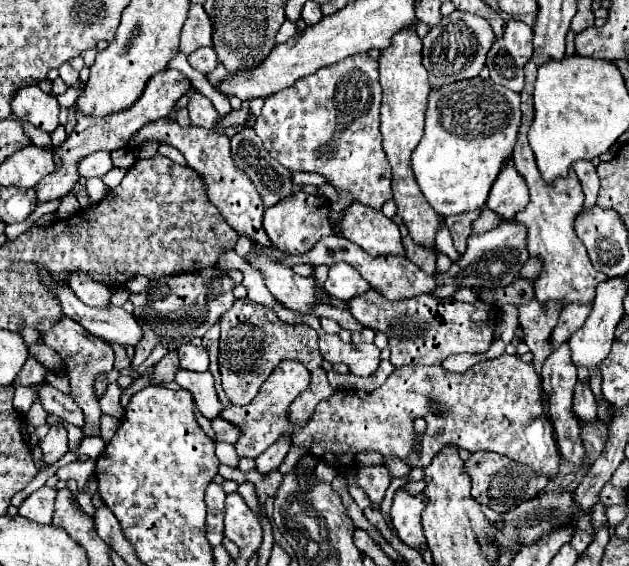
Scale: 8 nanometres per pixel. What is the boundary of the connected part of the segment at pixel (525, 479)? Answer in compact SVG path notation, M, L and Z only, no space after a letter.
M476 452L476 454L472 454L464 462L464 472L472 480L472 498L478 504L488 506L498 514L504 514L508 510L516 508L516 504L520 504L524 500L536 498L540 492L544 492L544 488L546 488L546 484L550 480L544 474L532 472L532 468L528 468L524 464L516 464L514 460L508 460L506 456L492 454L492 452Z

